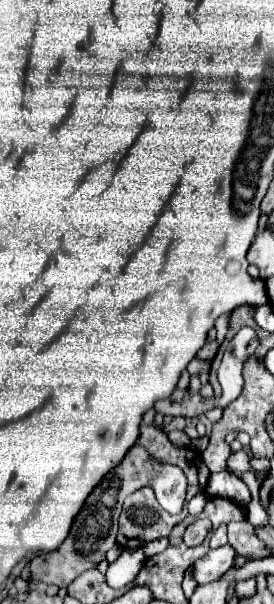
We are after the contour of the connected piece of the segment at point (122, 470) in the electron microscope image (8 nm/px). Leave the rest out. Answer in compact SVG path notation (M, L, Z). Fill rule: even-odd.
M134 445L128 455L94 487L94 491L88 495L84 501L84 507L76 515L70 535L64 539L64 543L50 553L42 553L36 559L30 561L30 571L32 571L32 585L58 585L66 587L76 579L76 575L94 569L104 557L106 551L116 545L116 535L118 535L118 513L122 507L122 501L132 495L136 489L151 486L160 506L171 515L178 515L184 505L186 497L186 479L184 473L178 466L158 463L148 451L140 445Z

